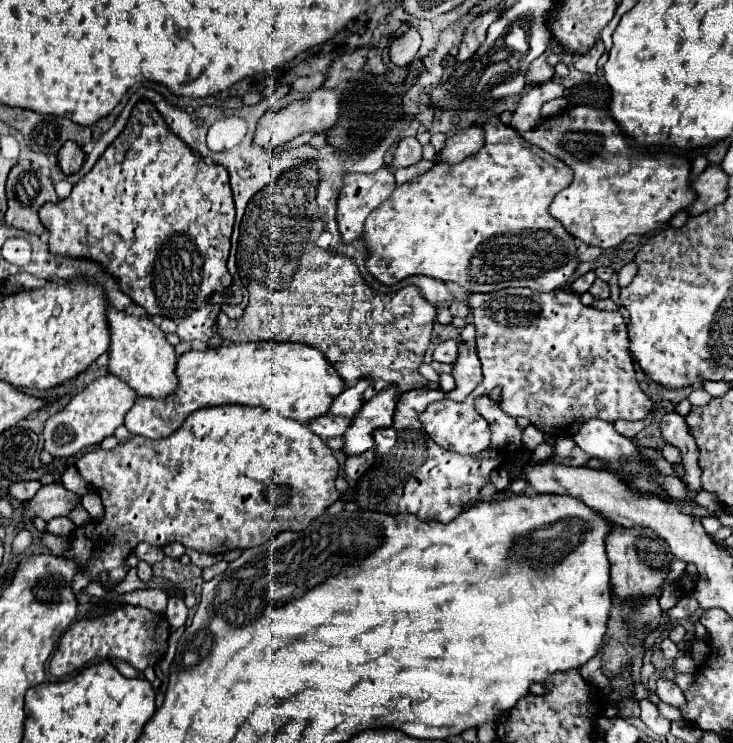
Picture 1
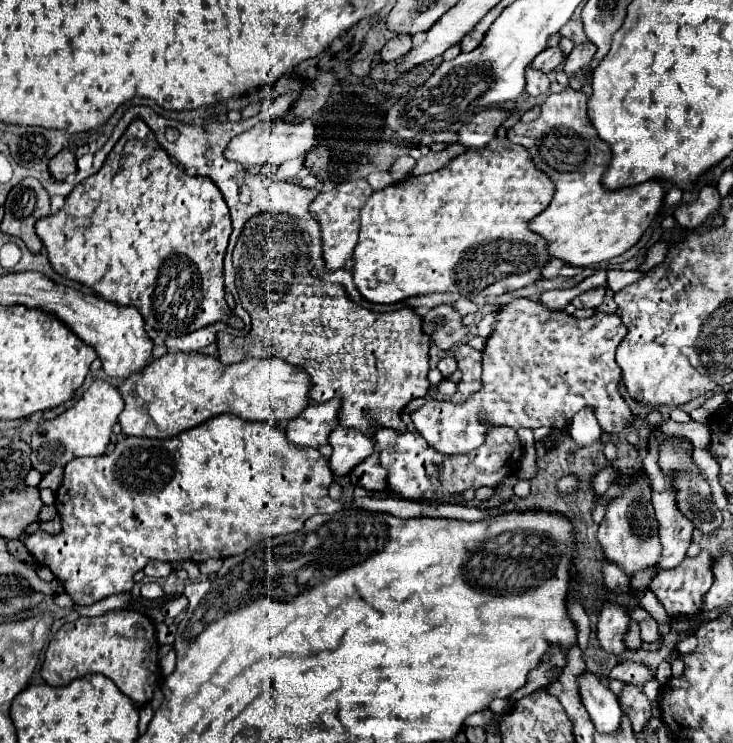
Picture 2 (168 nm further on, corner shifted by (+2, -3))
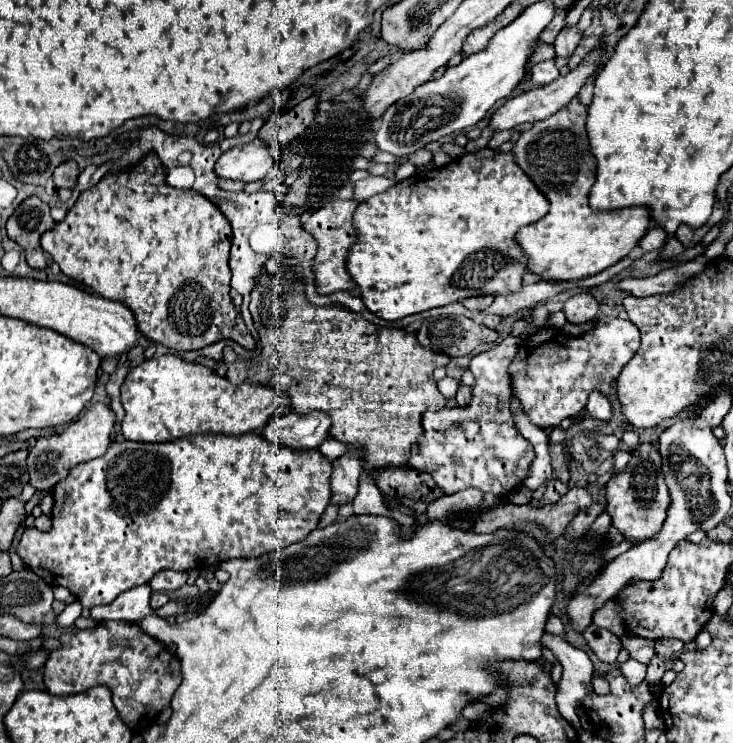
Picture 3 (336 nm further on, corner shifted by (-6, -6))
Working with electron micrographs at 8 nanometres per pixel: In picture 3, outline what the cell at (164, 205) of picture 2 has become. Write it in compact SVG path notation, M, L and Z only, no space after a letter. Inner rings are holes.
M148 154L138 166L134 166L130 172L122 172L122 174L108 174L106 178L102 178L96 186L84 190L76 204L72 206L72 210L66 214L66 218L56 224L52 230L44 232L42 236L42 248L44 252L48 252L52 256L52 260L60 266L60 270L76 280L76 282L82 282L86 286L90 286L96 294L100 294L102 298L108 298L108 300L116 300L116 302L122 302L126 304L132 312L134 312L134 318L138 318L138 332L144 334L146 338L150 338L150 342L156 342L156 344L162 344L170 350L178 350L178 352L188 352L188 350L200 350L204 346L210 346L214 342L220 342L224 338L228 340L234 340L238 342L240 346L244 346L246 350L254 350L254 340L244 324L244 320L240 318L240 314L236 312L234 304L232 304L232 298L230 298L230 268L228 268L228 254L230 254L230 240L232 240L232 230L230 230L230 224L226 220L226 216L214 208L214 204L210 200L206 200L204 196L200 196L198 192L194 190L178 190L178 188L170 188L166 186L166 172L158 160L156 154Z

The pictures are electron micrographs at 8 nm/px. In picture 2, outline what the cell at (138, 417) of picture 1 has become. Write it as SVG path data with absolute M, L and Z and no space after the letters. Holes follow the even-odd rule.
M168 353L142 373L128 377L120 389L126 403L118 417L124 435L170 439L220 413L234 413L248 421L274 421L286 425L310 403L310 375L282 359L250 357L224 365L212 355Z

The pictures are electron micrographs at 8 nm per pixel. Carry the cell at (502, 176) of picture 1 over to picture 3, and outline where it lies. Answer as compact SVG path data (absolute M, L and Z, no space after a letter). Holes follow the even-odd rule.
M492 148L466 152L460 158L452 160L450 164L442 166L442 168L434 168L434 170L428 170L428 172L416 172L414 176L394 184L386 192L380 192L372 198L360 202L358 208L354 210L354 216L352 216L352 224L354 224L354 230L356 230L356 242L348 250L346 272L350 274L350 278L360 288L360 298L364 300L366 308L372 314L376 314L378 318L390 320L390 322L400 320L400 318L410 316L410 314L418 314L418 312L424 312L424 310L432 310L432 308L440 308L440 306L446 306L446 304L452 304L452 302L460 302L460 300L470 298L470 296L510 294L510 292L516 292L516 290L522 288L522 276L528 272L526 270L526 256L522 254L520 246L514 242L514 236L522 226L534 224L542 216L546 216L548 206L550 206L548 200L538 192L538 188L532 184L532 180L518 168L518 164L514 162L514 156L510 152L502 154L502 152L492 150Z

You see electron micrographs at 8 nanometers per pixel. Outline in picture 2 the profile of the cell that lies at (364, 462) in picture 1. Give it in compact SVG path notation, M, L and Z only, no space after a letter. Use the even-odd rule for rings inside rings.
M378 451L366 457L350 471L350 481L368 491L384 491L386 489L386 469L380 465Z

